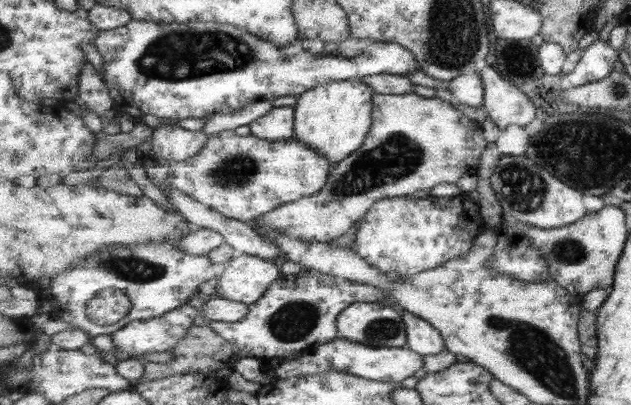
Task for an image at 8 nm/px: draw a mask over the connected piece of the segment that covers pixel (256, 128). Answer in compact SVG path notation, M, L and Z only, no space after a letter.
M273 107L264 117L250 124L251 132L270 141L293 139L296 134L295 118L293 107Z

